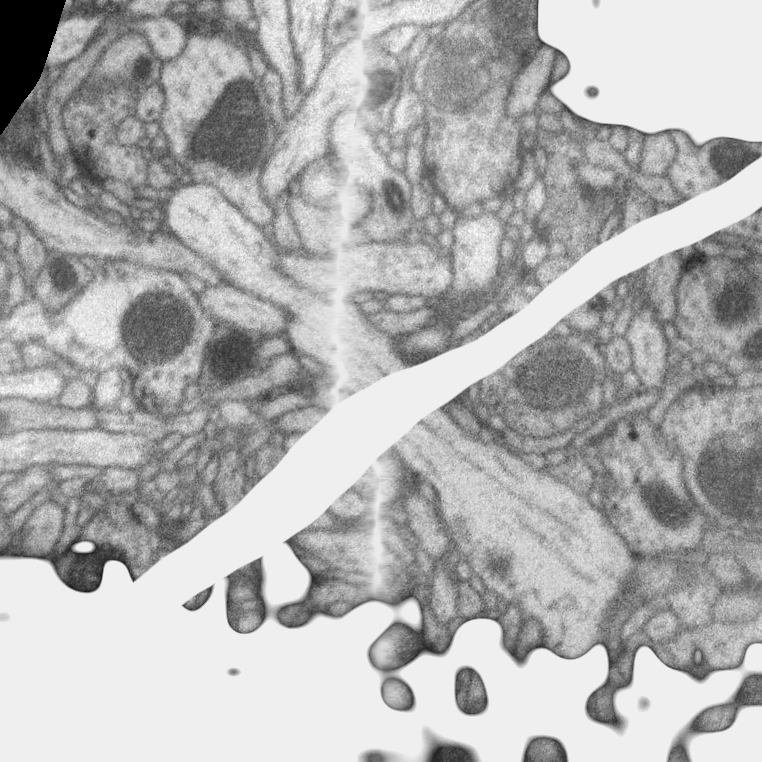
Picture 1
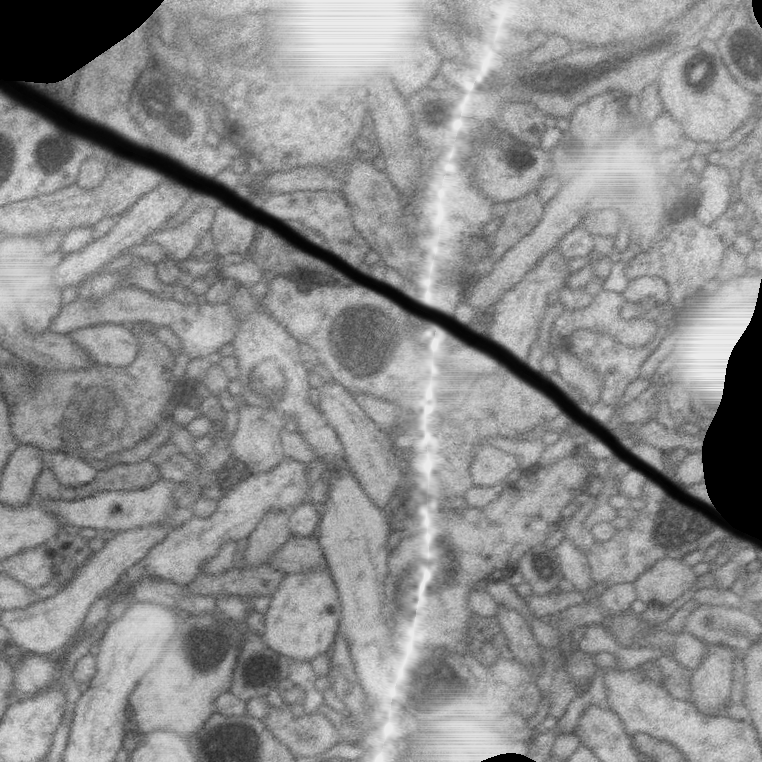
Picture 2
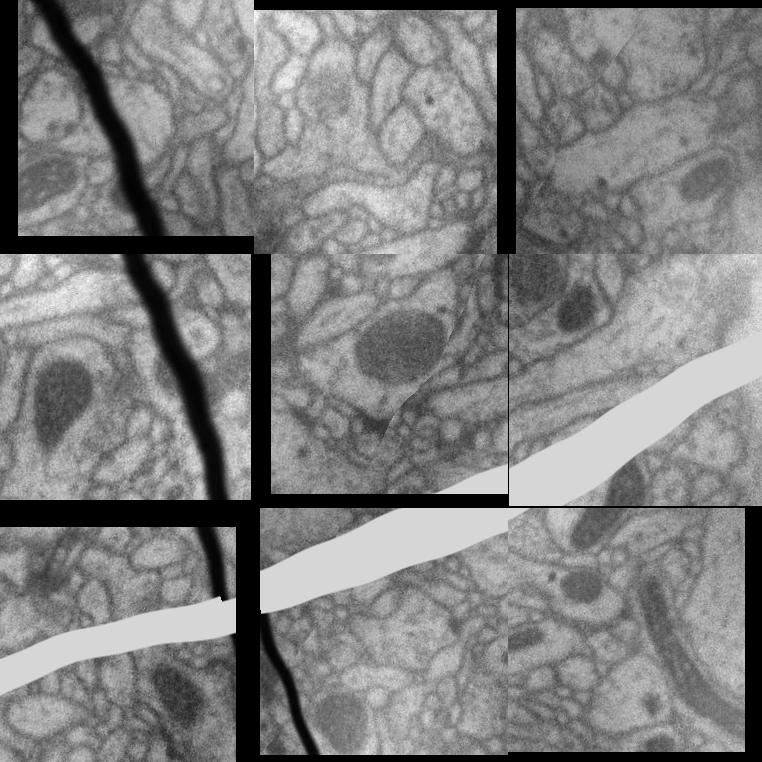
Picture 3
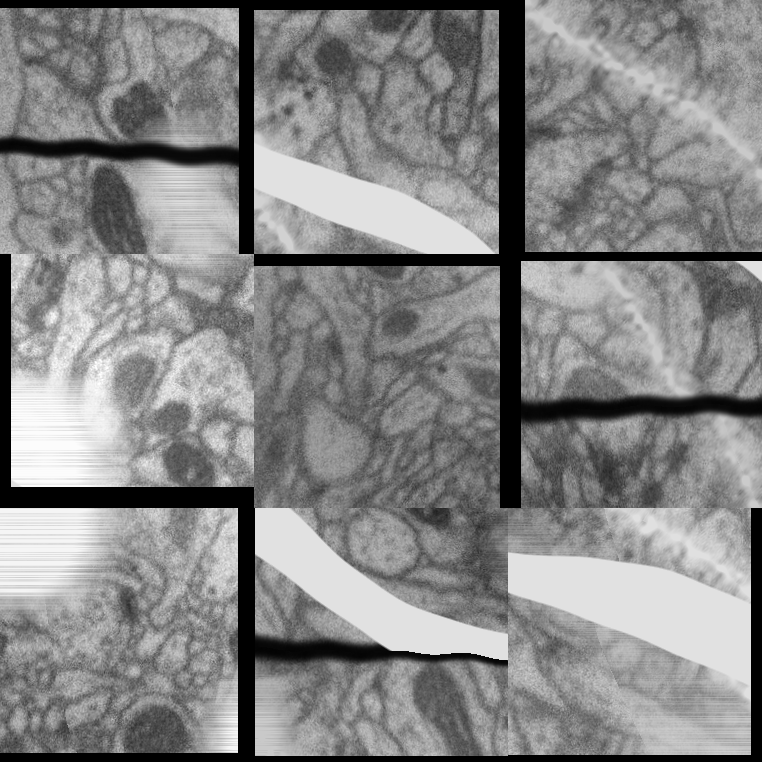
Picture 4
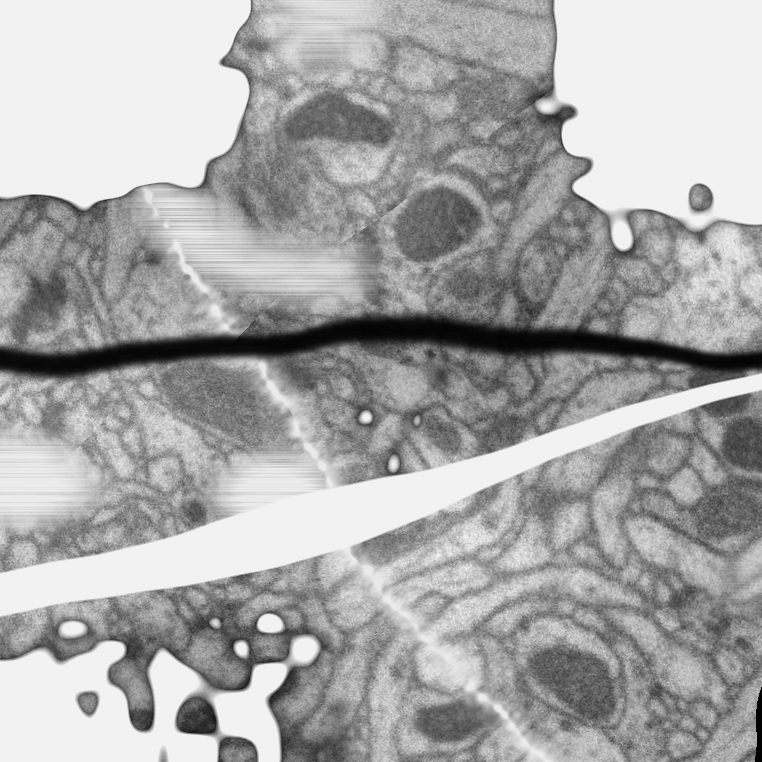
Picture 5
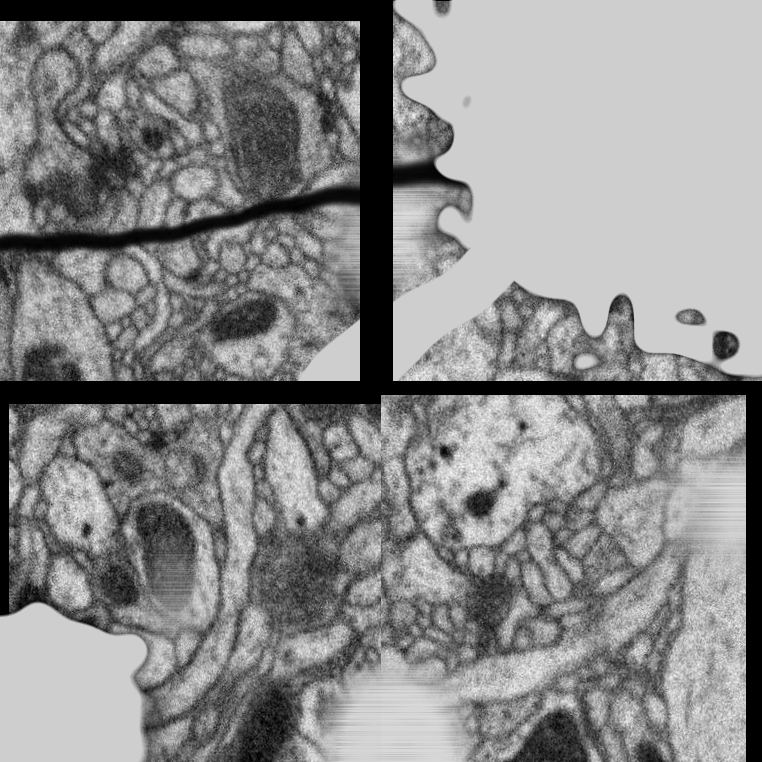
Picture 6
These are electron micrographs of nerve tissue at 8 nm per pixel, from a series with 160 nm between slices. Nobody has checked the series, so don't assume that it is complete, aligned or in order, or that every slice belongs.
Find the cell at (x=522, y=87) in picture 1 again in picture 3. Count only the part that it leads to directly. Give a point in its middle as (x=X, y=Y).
(x=401, y=132)

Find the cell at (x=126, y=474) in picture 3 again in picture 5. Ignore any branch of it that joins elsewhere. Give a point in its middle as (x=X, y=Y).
(x=266, y=603)

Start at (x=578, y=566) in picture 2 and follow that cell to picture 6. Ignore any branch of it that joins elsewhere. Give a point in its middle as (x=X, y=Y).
(x=192, y=183)

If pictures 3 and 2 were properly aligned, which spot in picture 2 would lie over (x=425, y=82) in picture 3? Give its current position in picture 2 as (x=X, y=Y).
(x=76, y=321)

